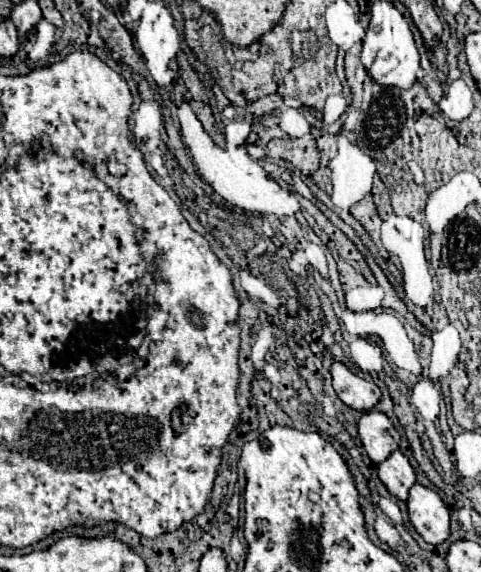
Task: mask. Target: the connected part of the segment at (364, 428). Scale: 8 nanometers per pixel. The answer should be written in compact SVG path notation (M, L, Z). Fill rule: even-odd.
M368 411L358 419L358 435L372 463L384 461L400 443L400 433L392 421L378 411Z

